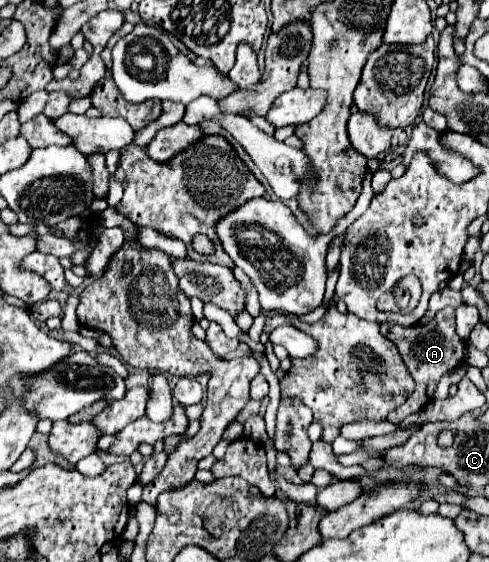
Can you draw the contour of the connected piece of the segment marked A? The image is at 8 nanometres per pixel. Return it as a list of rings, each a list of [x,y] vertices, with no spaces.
[[[447,306],[433,320],[429,320],[427,324],[421,324],[421,322],[415,324],[415,326],[399,326],[395,322],[381,324],[381,332],[397,346],[403,362],[407,362],[411,366],[407,370],[411,372],[411,376],[417,384],[415,392],[407,398],[407,402],[387,416],[389,422],[401,422],[409,414],[419,412],[433,398],[433,392],[435,392],[435,386],[437,386],[439,378],[445,376],[447,372],[451,372],[453,368],[457,368],[463,362],[467,346],[465,346],[465,340],[459,338],[453,322],[455,322],[455,308]]]

